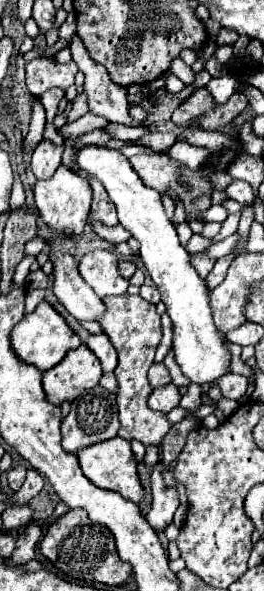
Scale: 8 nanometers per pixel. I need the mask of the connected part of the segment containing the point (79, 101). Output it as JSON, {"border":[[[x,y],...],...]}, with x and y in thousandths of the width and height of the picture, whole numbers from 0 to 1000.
{"border":[[[307,156],[307,159],[292,159],[284,169],[277,169],[277,183],[269,183],[269,190],[261,190],[261,206],[284,206],[292,200],[307,200],[307,196],[330,193],[330,190],[337,190],[337,179],[330,179],[330,159]]]}

